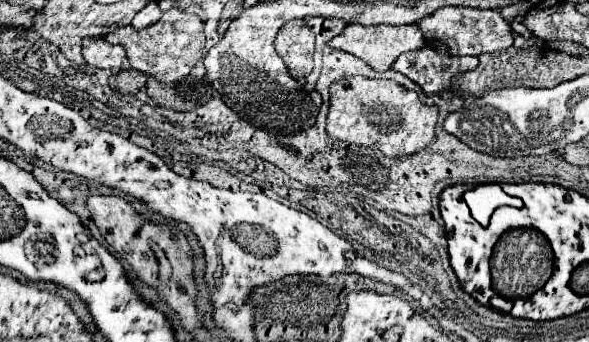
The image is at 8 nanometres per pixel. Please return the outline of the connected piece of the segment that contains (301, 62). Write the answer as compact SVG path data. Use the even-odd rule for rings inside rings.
M292 20L280 28L274 40L274 48L278 56L284 60L290 76L294 80L306 78L312 68L312 54L314 54L314 34L304 24L304 20Z

